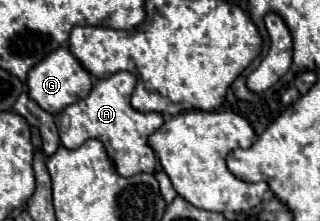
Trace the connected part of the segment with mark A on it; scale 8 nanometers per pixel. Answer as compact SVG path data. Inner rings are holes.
M117 72L109 78L101 78L93 84L93 90L87 98L79 100L77 104L67 106L59 114L59 126L65 124L63 130L59 130L61 144L65 148L79 148L85 140L97 138L105 146L109 158L115 164L115 170L129 178L139 172L155 172L157 158L155 152L149 148L147 138L161 128L163 116L157 112L137 112L131 108L131 94L135 90L137 78L131 72Z

